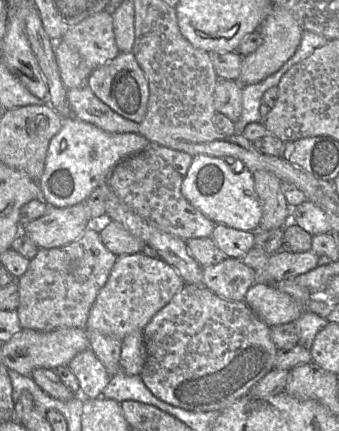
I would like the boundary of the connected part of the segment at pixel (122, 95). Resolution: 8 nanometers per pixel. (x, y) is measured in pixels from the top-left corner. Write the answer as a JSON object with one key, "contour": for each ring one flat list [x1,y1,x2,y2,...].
{"contour":[[120,52,113,60,93,69,87,85,102,102,119,115,138,124,144,120,149,101,148,80,132,52]]}

